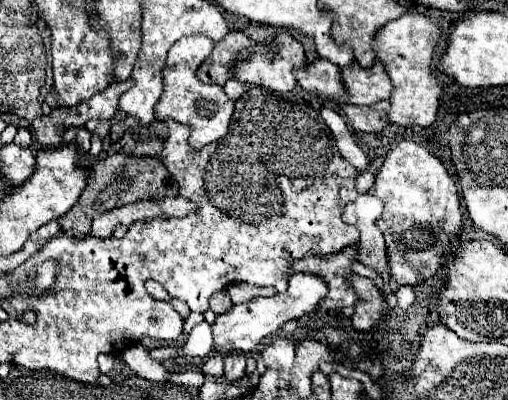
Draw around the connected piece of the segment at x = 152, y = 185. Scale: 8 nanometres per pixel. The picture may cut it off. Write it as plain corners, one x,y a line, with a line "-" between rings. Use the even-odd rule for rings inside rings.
115,153
97,161
89,169
89,185
85,185
77,205
73,205
65,217
59,217
57,223
68,235
83,238
89,234
91,221
97,213
151,197
177,197
177,181
173,181
167,169
163,169
163,165
153,157
127,157
123,153

